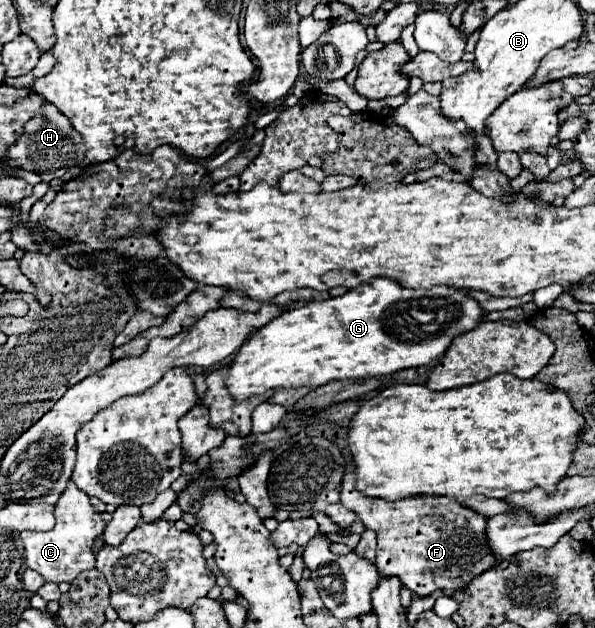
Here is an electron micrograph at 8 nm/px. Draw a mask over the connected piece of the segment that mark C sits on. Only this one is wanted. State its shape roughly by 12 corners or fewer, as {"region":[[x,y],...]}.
{"region":[[73,480],[49,532],[23,532],[23,562],[47,582],[95,566],[105,522]]}

